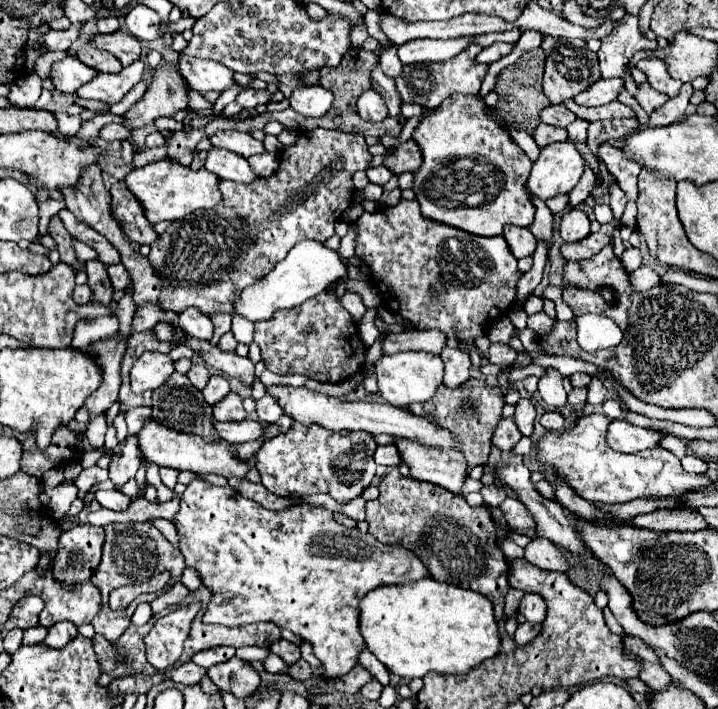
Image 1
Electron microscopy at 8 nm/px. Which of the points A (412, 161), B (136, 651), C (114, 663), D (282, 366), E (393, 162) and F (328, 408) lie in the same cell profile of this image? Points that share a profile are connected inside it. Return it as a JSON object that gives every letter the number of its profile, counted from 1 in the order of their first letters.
{"A":1,"B":2,"C":2,"D":3,"E":1,"F":4}

